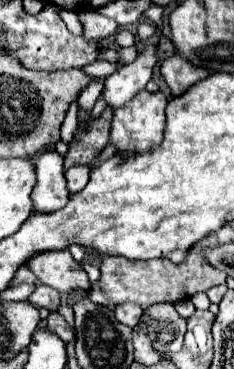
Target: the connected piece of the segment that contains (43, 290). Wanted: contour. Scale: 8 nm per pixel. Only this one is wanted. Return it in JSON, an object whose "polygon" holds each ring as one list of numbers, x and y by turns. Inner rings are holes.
{"polygon":[[36,284,36,290,28,298,28,302,32,302,38,308,44,306,44,308,48,308,52,312,52,310,56,310,60,306,60,292,46,286,46,284]]}

